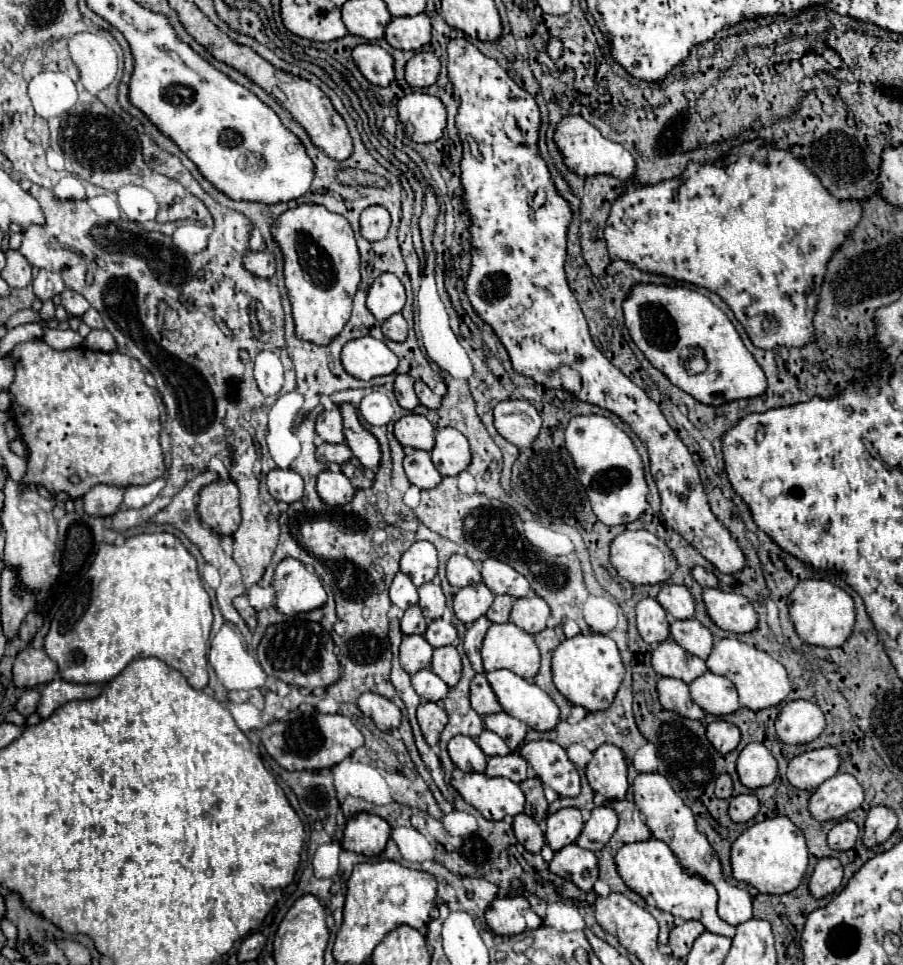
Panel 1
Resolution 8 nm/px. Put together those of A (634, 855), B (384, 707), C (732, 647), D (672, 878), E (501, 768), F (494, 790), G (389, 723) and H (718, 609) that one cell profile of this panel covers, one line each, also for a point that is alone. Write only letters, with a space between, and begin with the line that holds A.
A D
B G
C
E
F
H

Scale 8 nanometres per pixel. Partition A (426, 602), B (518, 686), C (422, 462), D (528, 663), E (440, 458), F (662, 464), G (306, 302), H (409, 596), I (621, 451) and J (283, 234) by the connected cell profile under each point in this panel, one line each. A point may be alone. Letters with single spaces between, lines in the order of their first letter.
A
B
C
D
E
F
G J
H
I

